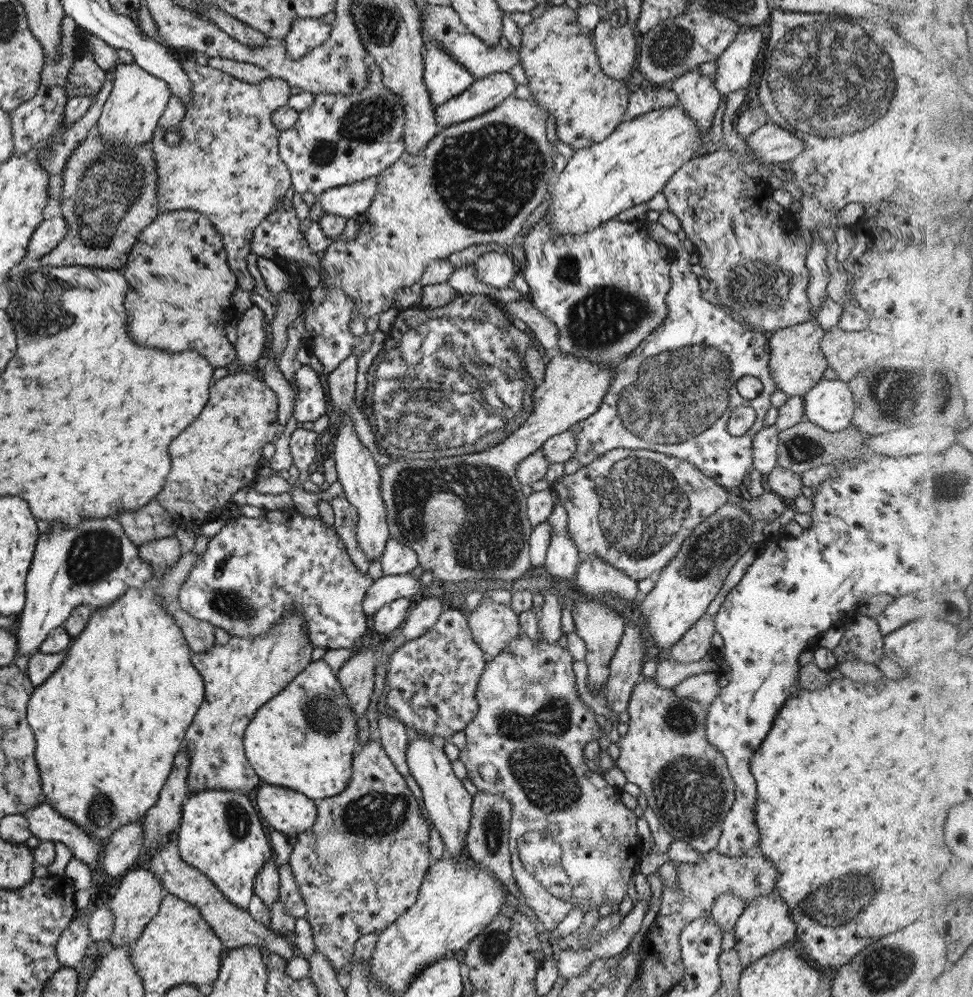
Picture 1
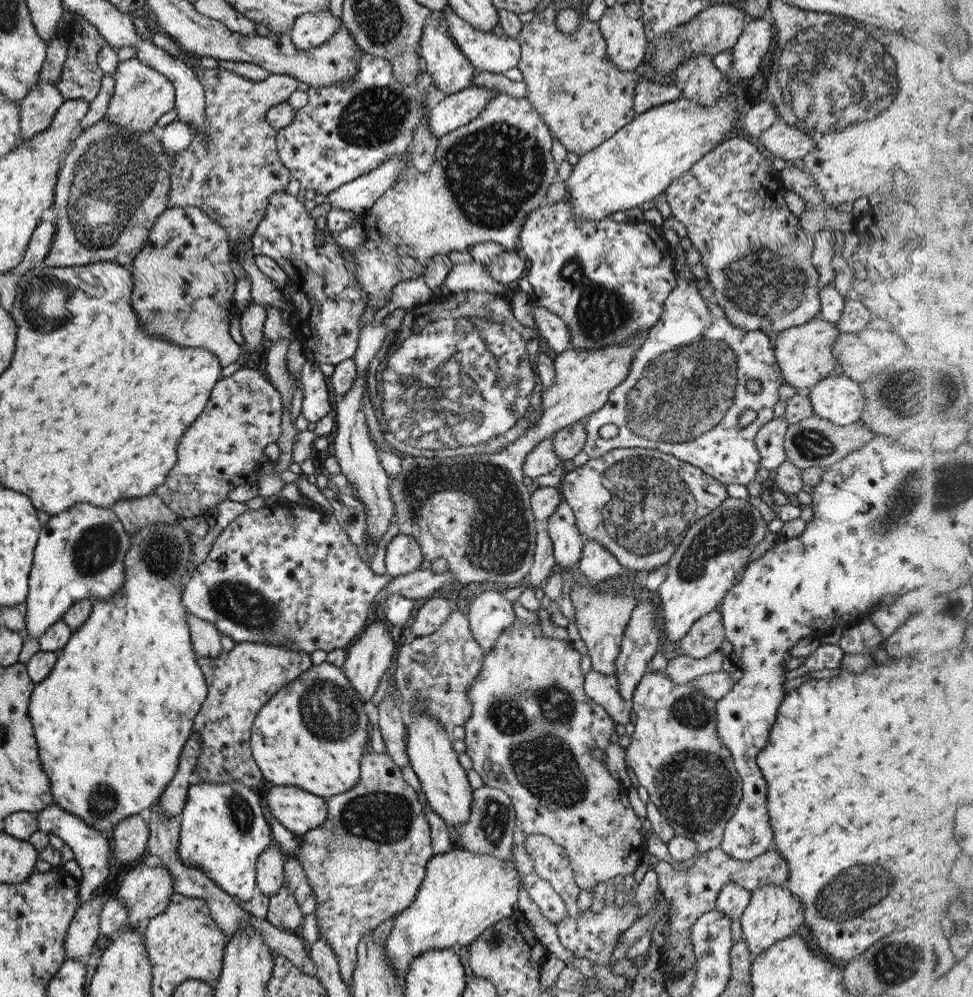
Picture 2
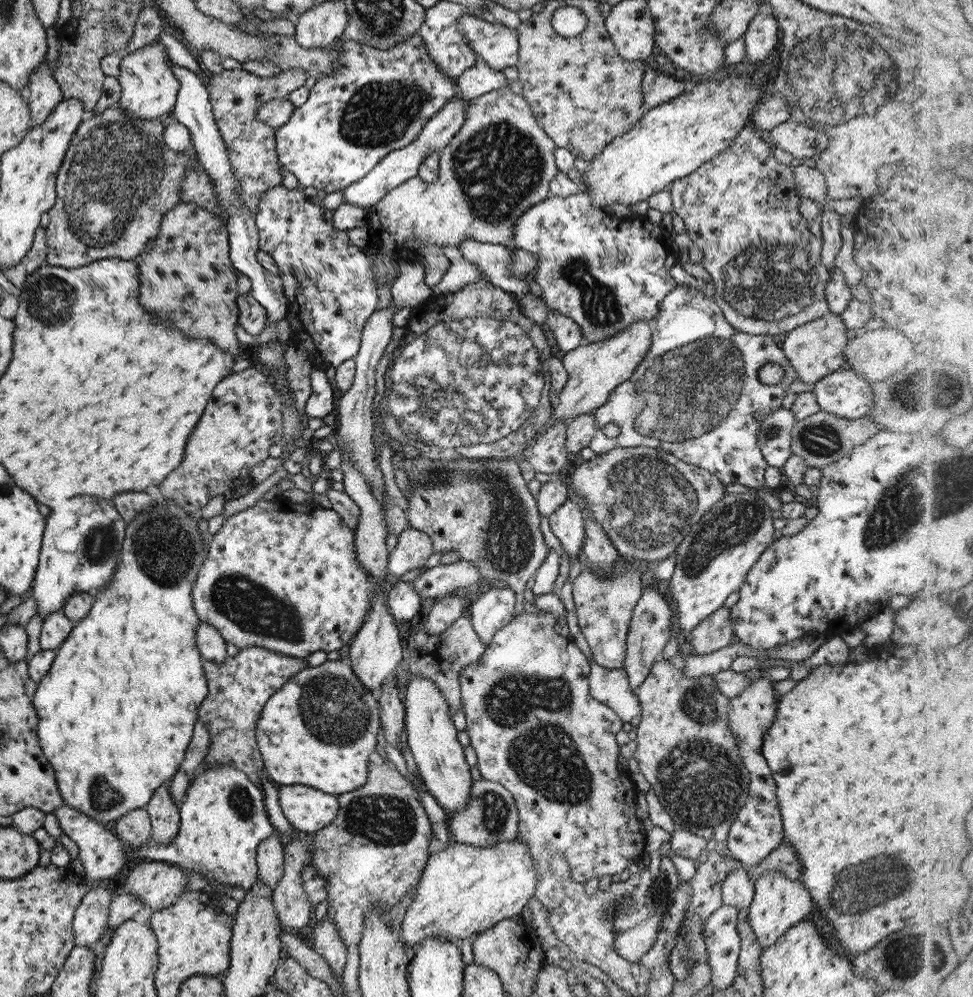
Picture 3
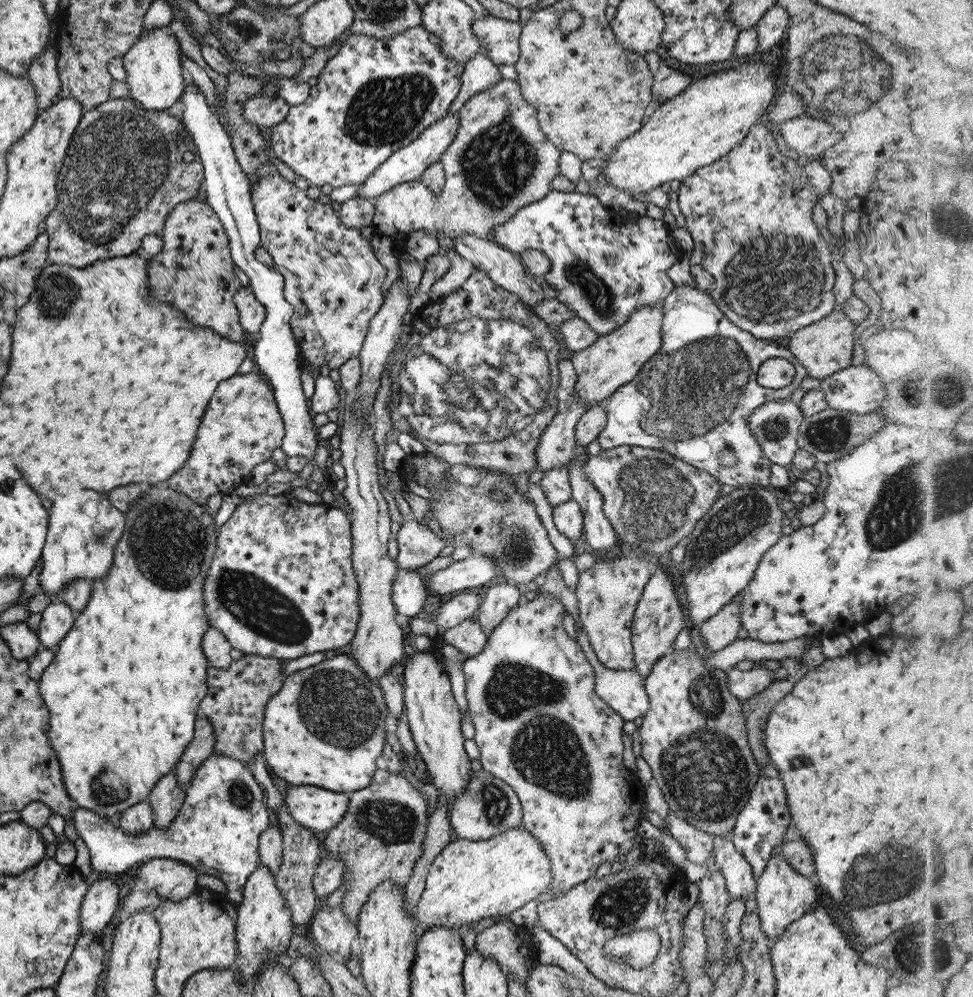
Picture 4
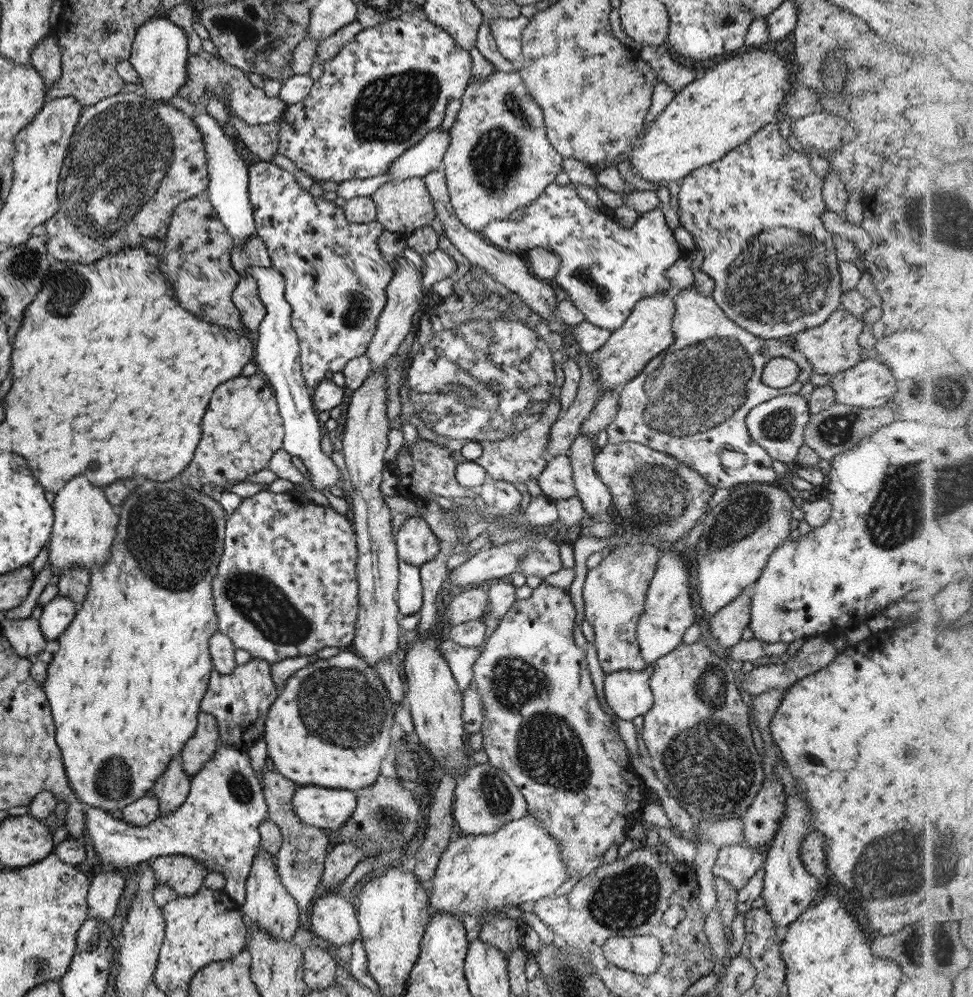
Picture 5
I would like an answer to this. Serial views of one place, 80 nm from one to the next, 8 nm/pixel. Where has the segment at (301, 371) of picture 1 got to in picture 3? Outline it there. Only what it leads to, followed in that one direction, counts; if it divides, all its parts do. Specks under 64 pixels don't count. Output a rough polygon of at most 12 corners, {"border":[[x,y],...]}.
{"border":[[323,371],[309,373],[305,419],[334,412],[333,390]]}

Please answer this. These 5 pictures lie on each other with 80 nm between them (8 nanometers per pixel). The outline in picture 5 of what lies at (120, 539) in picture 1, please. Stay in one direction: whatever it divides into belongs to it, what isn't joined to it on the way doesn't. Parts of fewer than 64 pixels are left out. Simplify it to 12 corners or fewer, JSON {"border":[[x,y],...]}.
{"border":[[79,478],[51,504],[53,576],[104,565],[118,523],[102,488]]}

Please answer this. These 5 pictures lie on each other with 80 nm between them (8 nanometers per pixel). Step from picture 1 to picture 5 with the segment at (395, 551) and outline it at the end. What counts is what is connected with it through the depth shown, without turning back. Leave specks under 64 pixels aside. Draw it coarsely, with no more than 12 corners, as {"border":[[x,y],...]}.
{"border":[[421,516],[406,518],[393,537],[397,558],[416,567],[440,541]]}

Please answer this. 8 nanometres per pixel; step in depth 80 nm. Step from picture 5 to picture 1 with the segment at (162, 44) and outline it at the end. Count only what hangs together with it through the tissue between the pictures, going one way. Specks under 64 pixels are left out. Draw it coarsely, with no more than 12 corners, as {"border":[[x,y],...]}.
{"border":[[118,64],[95,126],[110,149],[145,144],[166,82]]}

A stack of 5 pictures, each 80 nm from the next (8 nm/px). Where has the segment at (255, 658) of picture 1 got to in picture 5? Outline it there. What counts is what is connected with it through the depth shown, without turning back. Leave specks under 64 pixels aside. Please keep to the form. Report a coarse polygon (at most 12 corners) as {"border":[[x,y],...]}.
{"border":[[270,663],[212,669],[199,708],[246,751],[279,690]]}

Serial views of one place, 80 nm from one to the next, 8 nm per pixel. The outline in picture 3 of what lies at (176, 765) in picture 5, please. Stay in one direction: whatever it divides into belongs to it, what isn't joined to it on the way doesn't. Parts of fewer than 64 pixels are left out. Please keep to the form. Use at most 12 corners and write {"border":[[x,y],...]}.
{"border":[[162,782],[144,806],[153,843],[179,830],[170,783]]}

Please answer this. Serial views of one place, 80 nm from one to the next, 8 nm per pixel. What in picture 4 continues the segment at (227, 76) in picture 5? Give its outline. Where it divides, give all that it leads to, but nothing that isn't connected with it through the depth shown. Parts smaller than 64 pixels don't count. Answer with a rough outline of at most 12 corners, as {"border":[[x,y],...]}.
{"border":[[277,94],[253,95],[242,104],[242,117],[272,128],[287,114]]}

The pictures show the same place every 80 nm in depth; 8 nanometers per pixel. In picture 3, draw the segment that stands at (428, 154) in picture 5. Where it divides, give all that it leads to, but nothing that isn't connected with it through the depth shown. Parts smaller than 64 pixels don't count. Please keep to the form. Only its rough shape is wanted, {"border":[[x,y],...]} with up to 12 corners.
{"border":[[452,98],[411,144],[386,154],[341,190],[344,202],[371,208],[413,178],[430,152],[461,128],[469,100]]}

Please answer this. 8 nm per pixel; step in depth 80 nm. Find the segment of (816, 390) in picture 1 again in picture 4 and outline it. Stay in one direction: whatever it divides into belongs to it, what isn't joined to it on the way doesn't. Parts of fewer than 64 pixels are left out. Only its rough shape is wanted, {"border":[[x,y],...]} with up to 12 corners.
{"border":[[867,366],[820,380],[827,408],[867,414],[887,384]]}

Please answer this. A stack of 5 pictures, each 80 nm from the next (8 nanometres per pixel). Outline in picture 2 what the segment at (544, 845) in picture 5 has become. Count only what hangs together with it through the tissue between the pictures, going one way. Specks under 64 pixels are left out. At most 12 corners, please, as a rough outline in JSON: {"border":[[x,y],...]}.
{"border":[[455,844],[383,940],[403,980],[513,914],[521,880]]}

